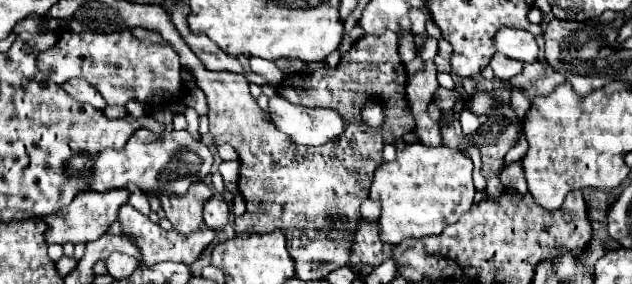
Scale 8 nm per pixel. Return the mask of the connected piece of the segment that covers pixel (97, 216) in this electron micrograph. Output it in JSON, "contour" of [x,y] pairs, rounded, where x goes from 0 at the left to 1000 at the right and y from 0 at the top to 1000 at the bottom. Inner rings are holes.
{"contour":[[[176,665],[176,673],[163,673],[163,680],[150,680],[150,673],[131,673],[125,680],[103,736],[81,750],[74,764],[68,764],[68,778],[74,785],[74,863],[93,856],[138,856],[138,849],[150,849],[157,842],[172,799],[176,785],[185,771],[185,736],[201,715],[204,673],[201,665]]]}

